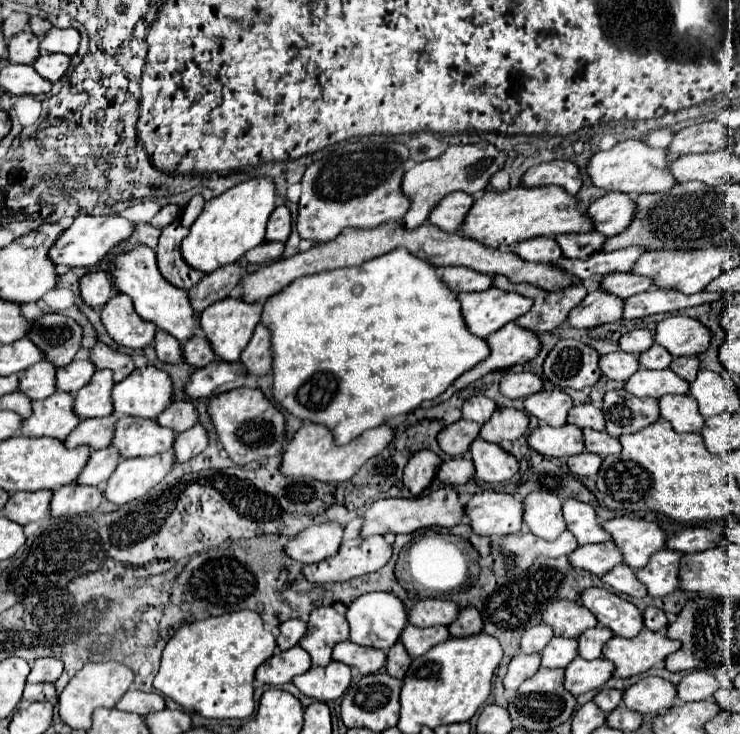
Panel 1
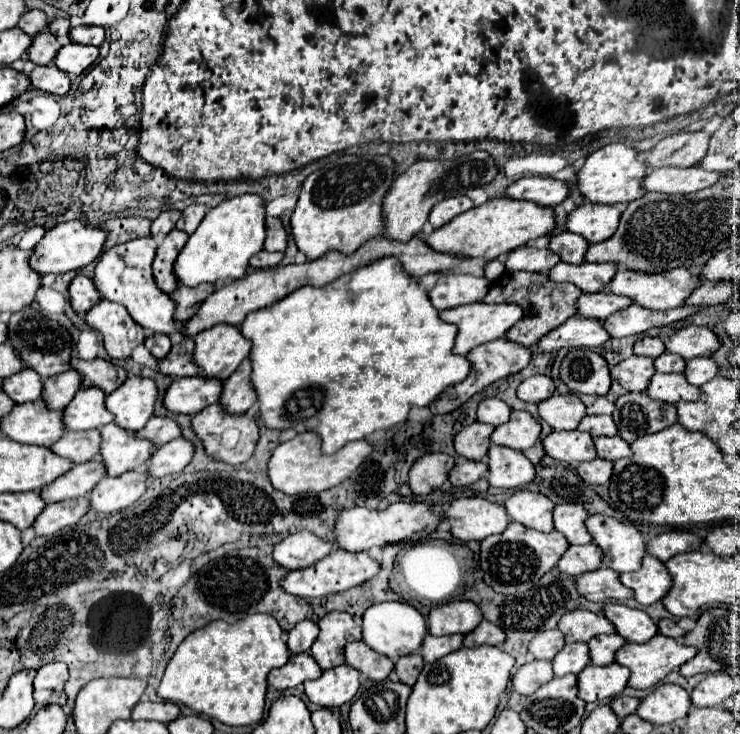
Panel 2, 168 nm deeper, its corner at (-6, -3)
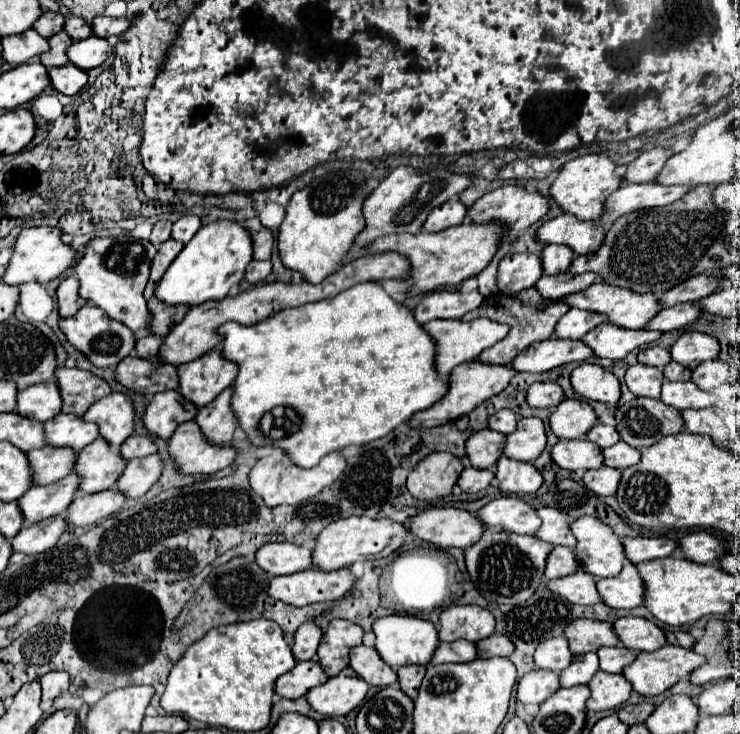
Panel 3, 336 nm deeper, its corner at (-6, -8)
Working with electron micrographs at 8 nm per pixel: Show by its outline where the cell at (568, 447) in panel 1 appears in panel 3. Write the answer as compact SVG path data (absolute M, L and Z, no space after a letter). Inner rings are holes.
M569 439L569 441L557 441L551 449L551 459L561 467L569 471L577 469L597 469L603 465L601 449L593 445L591 441L583 439Z

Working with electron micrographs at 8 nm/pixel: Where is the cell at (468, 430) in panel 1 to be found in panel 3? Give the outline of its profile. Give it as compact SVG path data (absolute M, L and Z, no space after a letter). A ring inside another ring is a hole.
M481 429L467 439L465 451L473 467L491 469L491 465L495 465L497 459L503 455L503 445L505 445L503 433L497 433L493 429Z

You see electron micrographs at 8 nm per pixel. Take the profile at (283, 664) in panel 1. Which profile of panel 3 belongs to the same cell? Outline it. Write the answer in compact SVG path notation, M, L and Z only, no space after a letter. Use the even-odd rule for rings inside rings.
M317 659L301 661L291 671L283 673L275 683L275 693L285 699L299 699L307 693L307 689L325 683L329 677L323 673Z

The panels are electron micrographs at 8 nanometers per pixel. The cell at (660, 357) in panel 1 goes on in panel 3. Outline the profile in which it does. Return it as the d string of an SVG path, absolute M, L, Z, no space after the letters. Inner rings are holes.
M671 361L671 363L667 363L667 365L663 367L663 375L665 375L665 379L669 379L669 381L689 381L691 371L689 371L687 367L679 365L677 361Z

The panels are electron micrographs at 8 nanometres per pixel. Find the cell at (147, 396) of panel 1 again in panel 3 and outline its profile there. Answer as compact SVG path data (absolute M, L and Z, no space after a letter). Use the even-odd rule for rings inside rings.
M111 393L93 403L83 419L95 421L101 429L101 437L105 437L111 449L115 449L135 431L135 403L125 393Z

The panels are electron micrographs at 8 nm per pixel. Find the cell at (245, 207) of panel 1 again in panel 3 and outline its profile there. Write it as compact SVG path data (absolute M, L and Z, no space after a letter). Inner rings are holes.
M221 219L203 225L195 237L183 247L173 265L165 271L157 297L169 305L189 303L199 305L209 299L223 299L233 285L245 277L245 267L253 259L253 239L243 223L233 219Z

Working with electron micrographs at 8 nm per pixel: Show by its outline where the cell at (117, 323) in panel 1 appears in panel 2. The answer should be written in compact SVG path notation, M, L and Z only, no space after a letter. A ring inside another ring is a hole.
M101 300L85 314L85 322L103 336L109 358L129 358L131 350L145 340L143 328L131 320L127 308L117 302Z

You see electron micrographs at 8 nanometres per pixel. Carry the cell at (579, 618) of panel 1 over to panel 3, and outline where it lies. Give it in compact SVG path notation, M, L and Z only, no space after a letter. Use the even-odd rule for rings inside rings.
M573 619L565 627L565 637L569 639L569 649L573 655L597 651L603 645L615 647L619 643L611 623L595 619Z

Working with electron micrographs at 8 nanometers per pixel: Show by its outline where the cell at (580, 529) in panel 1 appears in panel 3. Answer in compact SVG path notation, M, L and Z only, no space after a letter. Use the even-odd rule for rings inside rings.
M541 507L541 509L537 509L537 515L543 519L543 525L537 531L537 537L541 537L543 541L549 541L553 545L565 545L571 549L577 545L577 539L573 537L573 533L569 529L569 521L567 521L565 513L561 513L557 509Z

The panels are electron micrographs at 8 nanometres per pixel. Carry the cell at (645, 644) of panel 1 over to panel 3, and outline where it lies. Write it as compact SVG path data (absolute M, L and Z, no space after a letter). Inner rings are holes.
M667 643L651 653L641 651L635 661L623 669L623 675L631 681L639 695L655 697L673 687L679 679L687 677L703 663L703 655Z

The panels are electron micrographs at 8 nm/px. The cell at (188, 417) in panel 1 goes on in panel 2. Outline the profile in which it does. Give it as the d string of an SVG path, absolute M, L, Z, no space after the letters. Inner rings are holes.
M153 416L145 424L145 428L141 428L141 430L135 432L135 436L141 438L141 440L149 440L155 446L163 446L169 440L179 438L181 436L181 430L179 430L179 426L171 418L157 418L157 416Z

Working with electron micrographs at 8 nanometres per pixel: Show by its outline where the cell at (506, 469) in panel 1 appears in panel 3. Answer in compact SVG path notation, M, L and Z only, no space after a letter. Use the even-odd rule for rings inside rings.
M507 455L499 457L495 477L499 483L497 487L507 495L535 493L543 483L541 473L531 463L523 463L523 461L511 459Z

